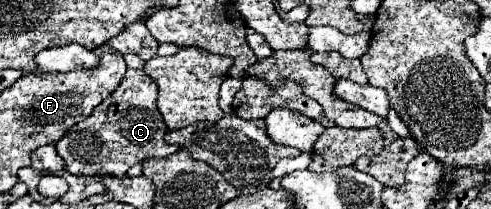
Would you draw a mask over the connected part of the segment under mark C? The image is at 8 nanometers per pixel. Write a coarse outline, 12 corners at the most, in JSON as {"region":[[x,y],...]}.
{"region":[[127,74],[55,144],[71,174],[125,176],[167,158],[157,84]]}

